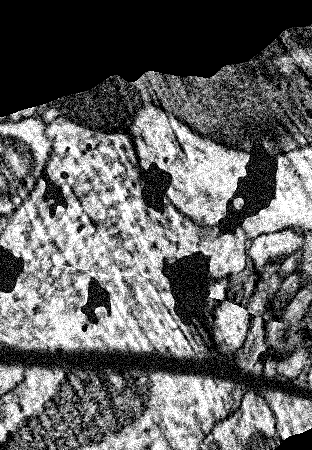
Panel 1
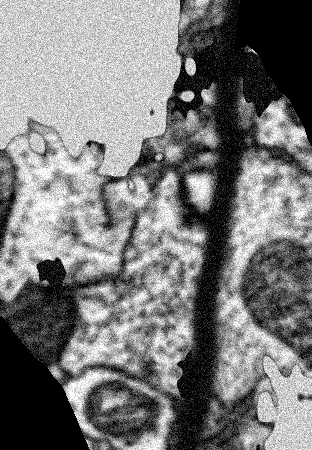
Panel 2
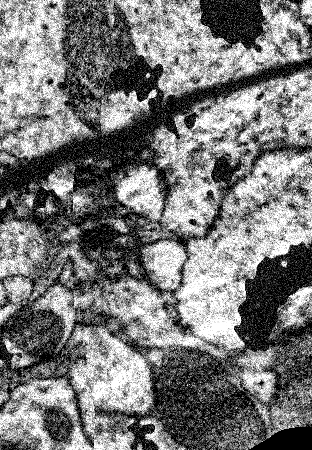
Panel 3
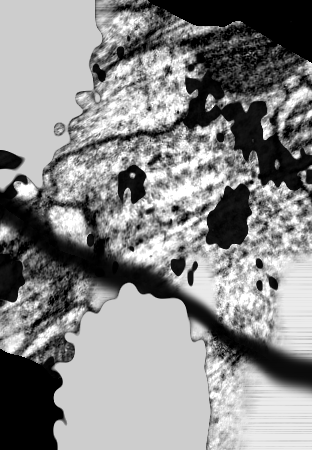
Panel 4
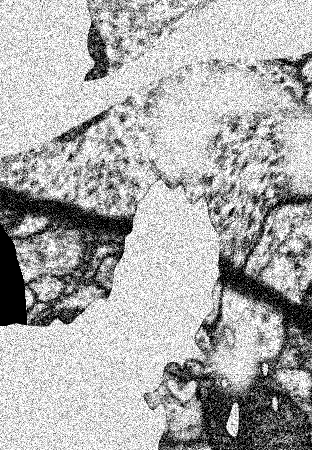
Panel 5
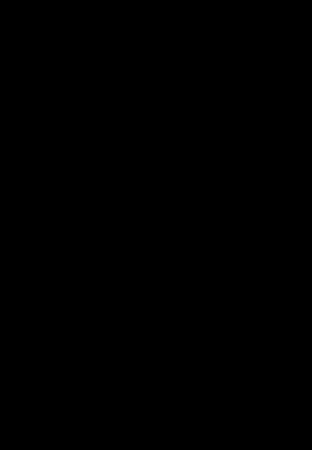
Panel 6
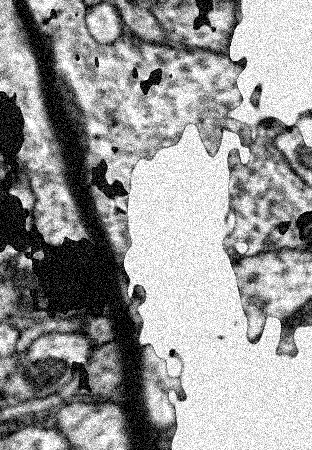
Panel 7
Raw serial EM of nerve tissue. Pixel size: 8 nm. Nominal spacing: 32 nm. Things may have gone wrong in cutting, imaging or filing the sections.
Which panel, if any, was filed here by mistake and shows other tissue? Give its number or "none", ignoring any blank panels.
none

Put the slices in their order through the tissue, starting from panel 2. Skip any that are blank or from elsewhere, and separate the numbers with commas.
2, 1, 5, 3, 4, 7

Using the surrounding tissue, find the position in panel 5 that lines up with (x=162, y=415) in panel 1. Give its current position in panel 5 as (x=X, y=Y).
(x=36, y=156)

